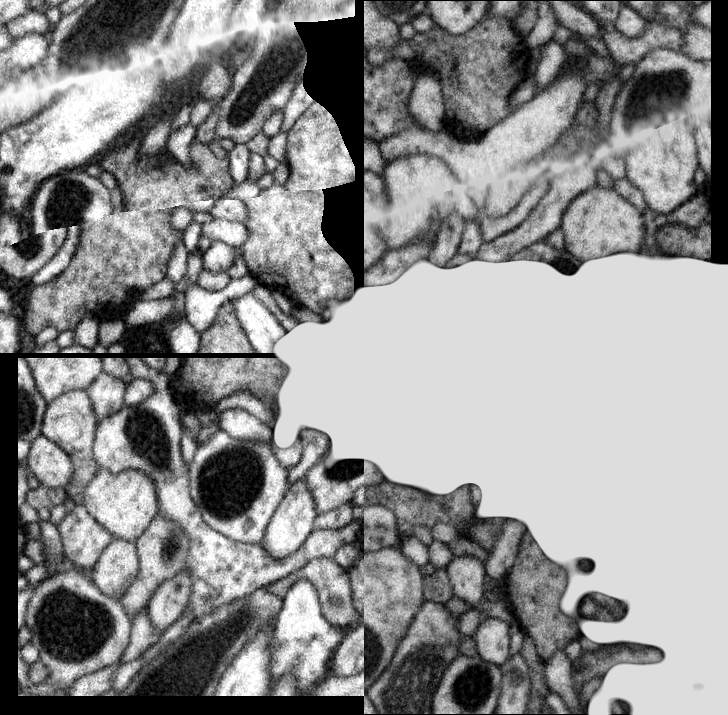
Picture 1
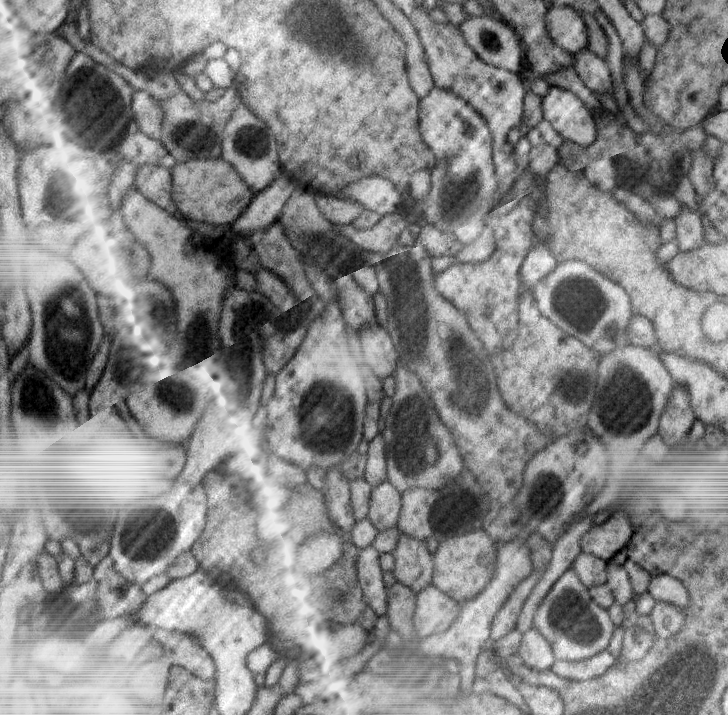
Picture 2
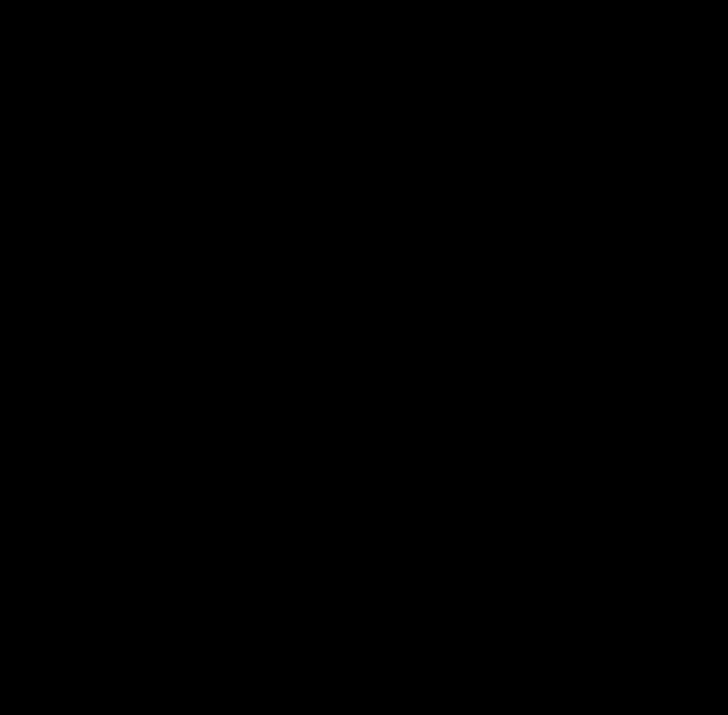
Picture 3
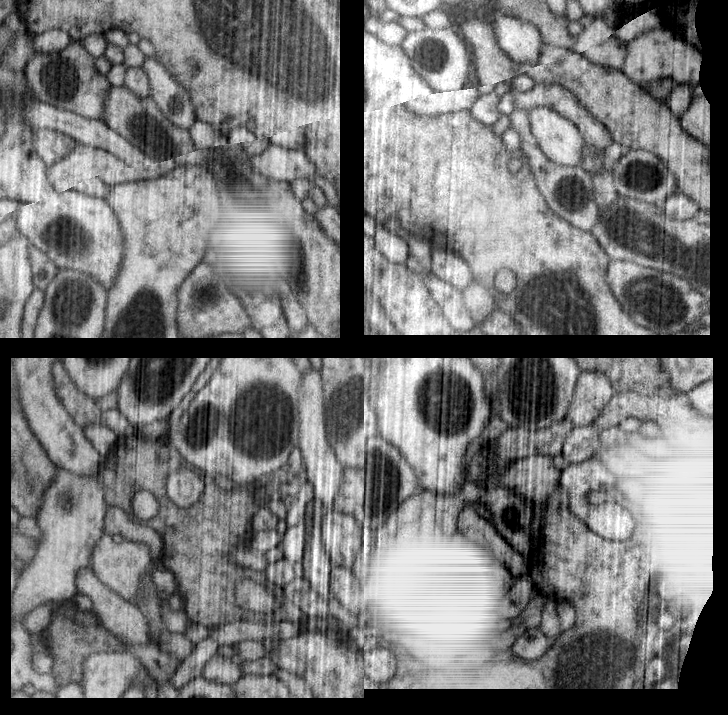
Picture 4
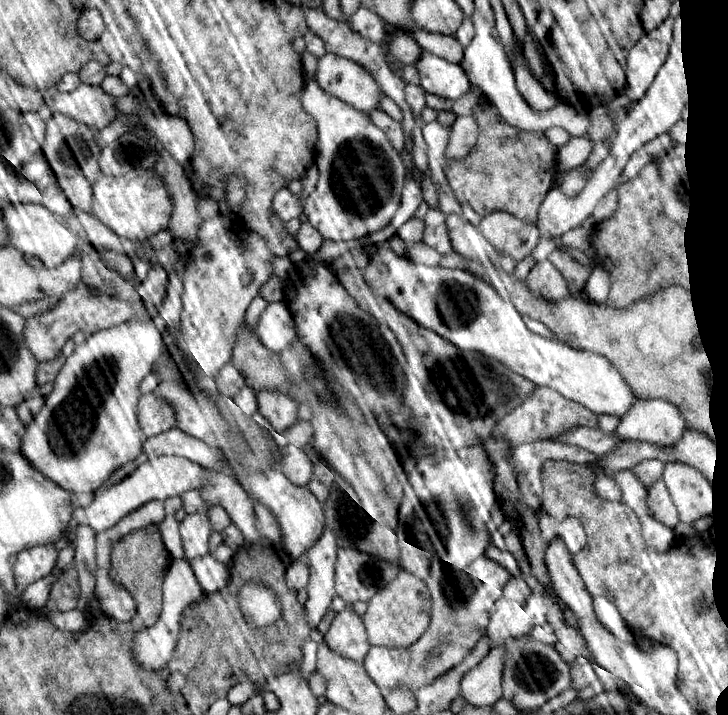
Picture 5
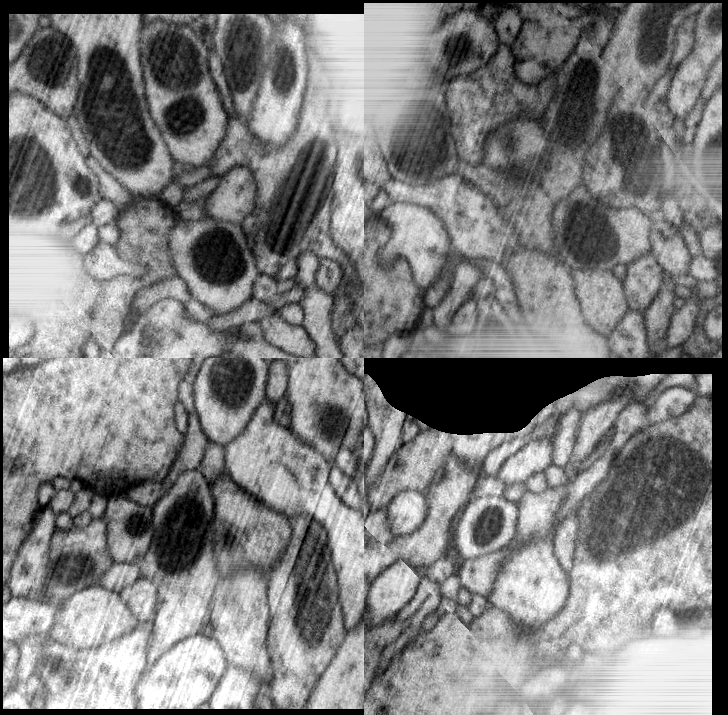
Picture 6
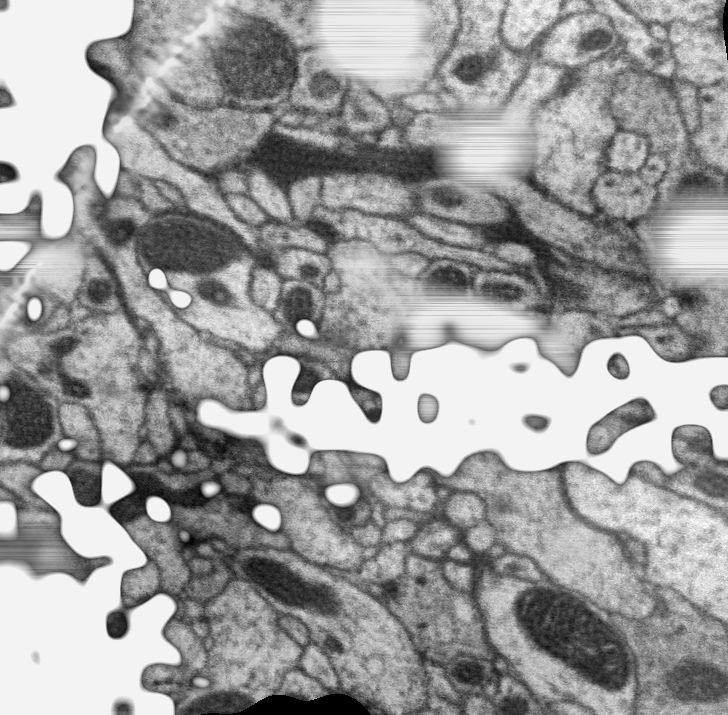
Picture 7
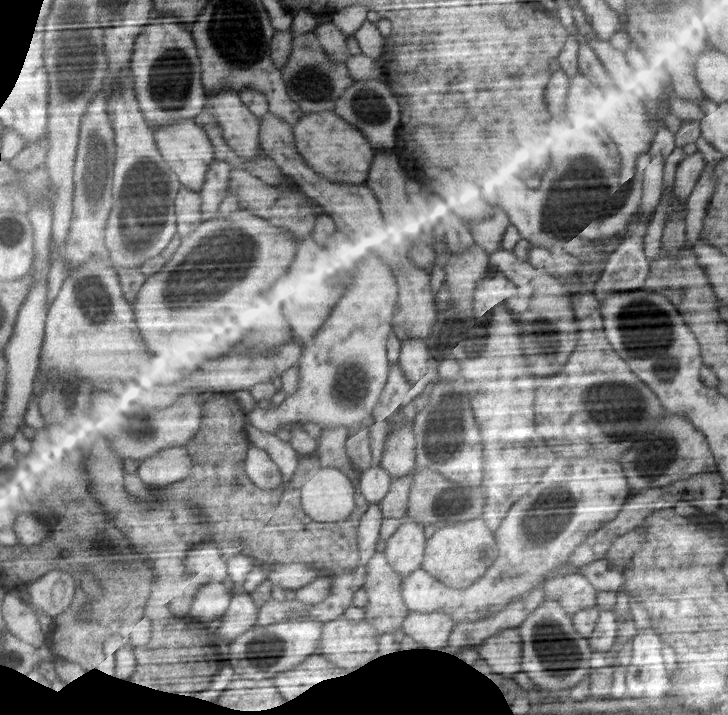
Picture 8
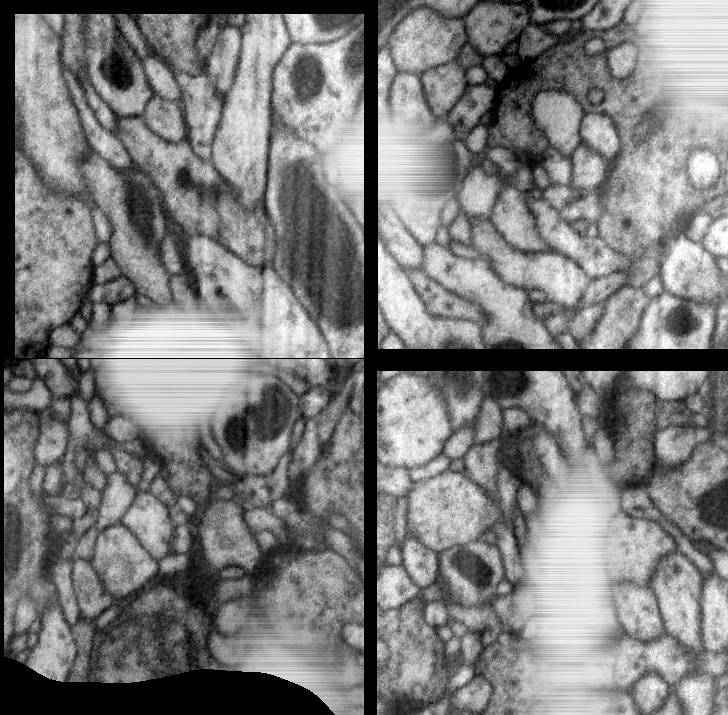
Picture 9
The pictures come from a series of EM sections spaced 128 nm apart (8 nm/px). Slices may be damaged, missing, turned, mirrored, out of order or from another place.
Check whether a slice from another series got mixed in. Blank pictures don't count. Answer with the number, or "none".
7

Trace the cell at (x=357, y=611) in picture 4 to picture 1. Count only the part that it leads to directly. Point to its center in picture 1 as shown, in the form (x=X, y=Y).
(x=147, y=438)

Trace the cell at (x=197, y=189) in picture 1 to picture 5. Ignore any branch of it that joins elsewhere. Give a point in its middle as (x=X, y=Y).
(x=510, y=170)

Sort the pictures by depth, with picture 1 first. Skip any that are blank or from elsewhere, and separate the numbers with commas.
1, 9, 5, 8, 2, 6, 4

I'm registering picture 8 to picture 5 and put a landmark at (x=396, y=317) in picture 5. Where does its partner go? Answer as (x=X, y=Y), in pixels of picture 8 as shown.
(x=584, y=321)

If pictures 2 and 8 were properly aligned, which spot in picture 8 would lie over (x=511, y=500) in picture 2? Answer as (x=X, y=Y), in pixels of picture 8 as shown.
(x=524, y=501)

